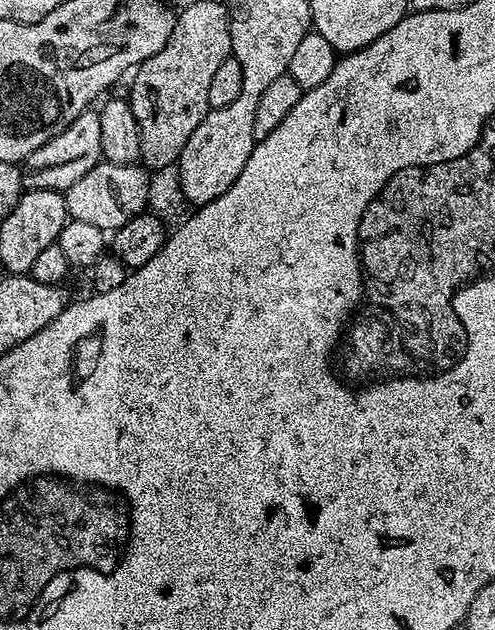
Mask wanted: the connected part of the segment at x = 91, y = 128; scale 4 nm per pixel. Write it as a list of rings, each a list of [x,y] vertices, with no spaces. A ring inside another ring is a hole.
[[[87,110],[81,112],[60,134],[44,142],[40,150],[21,161],[22,186],[26,190],[56,190],[64,194],[72,186],[76,186],[76,182],[80,182],[80,178],[84,178],[88,170],[100,163],[103,163],[100,118],[97,111]]]

